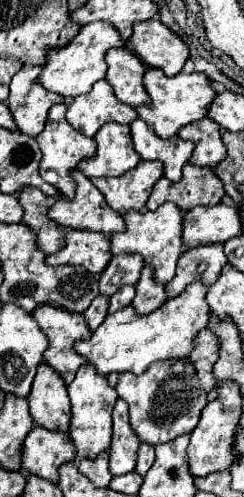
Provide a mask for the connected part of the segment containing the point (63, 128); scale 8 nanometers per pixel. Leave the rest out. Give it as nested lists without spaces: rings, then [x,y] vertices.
[[[55,103],[51,109],[49,109],[49,117],[47,117],[47,125],[43,129],[43,133],[37,135],[37,143],[41,147],[41,163],[39,163],[39,175],[55,185],[65,197],[73,197],[75,193],[75,181],[69,177],[69,171],[77,167],[77,163],[81,159],[87,159],[95,153],[95,141],[85,137],[81,131],[73,129],[67,119],[65,119],[65,111],[67,111],[67,105],[65,103]]]

